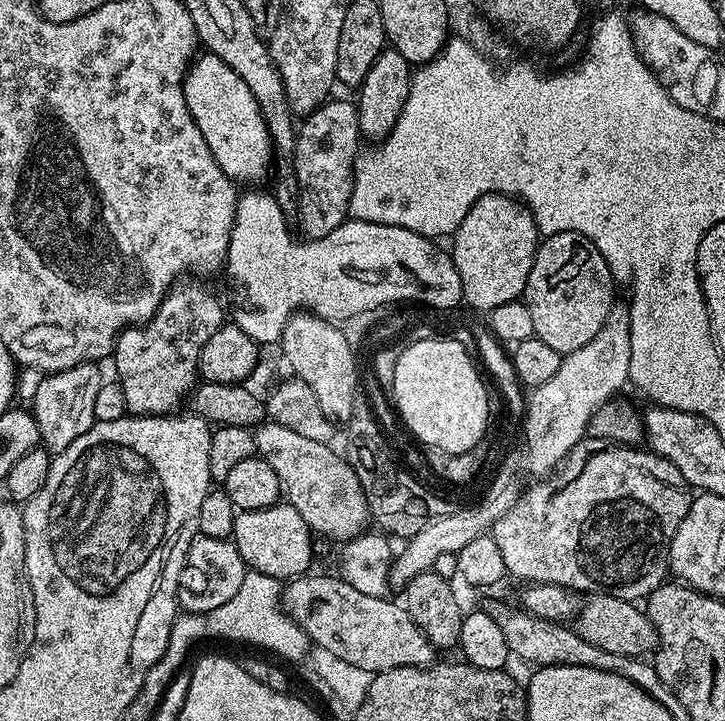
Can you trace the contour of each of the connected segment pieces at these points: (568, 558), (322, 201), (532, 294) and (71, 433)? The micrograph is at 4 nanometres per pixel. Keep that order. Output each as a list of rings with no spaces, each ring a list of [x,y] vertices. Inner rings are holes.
[[[585,438],[580,443],[574,446],[574,450],[570,450],[570,454],[565,458],[564,463],[560,465],[558,472],[559,475],[564,475],[566,479],[561,484],[544,484],[548,482],[540,482],[533,492],[525,491],[520,499],[510,510],[506,510],[506,514],[502,514],[492,523],[490,534],[494,538],[494,542],[498,542],[498,550],[502,553],[502,562],[506,562],[506,573],[509,577],[513,576],[516,580],[525,580],[525,585],[531,586],[533,584],[557,584],[563,588],[571,588],[576,594],[591,594],[594,592],[601,592],[602,594],[610,594],[614,598],[622,598],[623,600],[630,600],[633,602],[643,601],[659,584],[665,583],[666,577],[669,575],[668,571],[668,551],[670,550],[670,542],[674,542],[674,534],[678,530],[678,526],[682,526],[682,518],[686,518],[686,510],[690,510],[692,505],[693,493],[690,491],[690,485],[682,478],[682,474],[678,470],[678,466],[674,466],[666,458],[656,455],[651,450],[643,450],[639,452],[640,448],[636,446],[625,446],[622,443],[613,443],[603,439]]]
[[[329,99],[303,117],[304,125],[299,125],[296,134],[296,172],[300,187],[300,210],[298,222],[304,227],[308,240],[326,238],[338,225],[349,219],[348,207],[354,182],[356,157],[362,148],[360,123],[358,122],[358,107],[348,100]]]
[[[563,232],[541,239],[522,297],[534,322],[535,339],[546,342],[546,346],[561,354],[586,346],[601,330],[614,307],[612,283],[610,266],[590,238]]]
[[[96,362],[75,364],[61,372],[50,372],[36,388],[32,396],[30,411],[38,422],[40,444],[47,448],[49,453],[55,454],[66,450],[70,442],[82,438],[86,430],[90,430],[96,423],[94,402],[98,399],[98,390],[102,383],[100,377],[101,365]]]

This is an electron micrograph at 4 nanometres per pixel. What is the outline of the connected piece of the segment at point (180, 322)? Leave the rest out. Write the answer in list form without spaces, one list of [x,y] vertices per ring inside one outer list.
[[[197,279],[189,280],[192,280],[189,284],[173,284],[149,320],[125,328],[116,337],[116,347],[112,349],[110,360],[116,363],[115,379],[124,395],[125,409],[133,416],[168,416],[175,413],[179,409],[176,407],[183,400],[185,403],[186,397],[198,383],[196,367],[202,346],[210,342],[210,334],[217,332],[226,323],[226,308],[220,305],[219,298],[206,285],[194,281]]]

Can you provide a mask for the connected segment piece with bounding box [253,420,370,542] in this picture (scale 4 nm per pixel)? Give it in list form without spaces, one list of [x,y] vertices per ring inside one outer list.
[[[269,420],[259,425],[253,436],[257,455],[278,474],[287,503],[298,510],[313,533],[347,542],[365,531],[370,513],[356,471],[343,455],[338,456],[331,449],[329,443],[311,441]]]

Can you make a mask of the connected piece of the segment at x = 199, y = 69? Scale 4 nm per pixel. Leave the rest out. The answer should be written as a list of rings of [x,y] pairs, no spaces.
[[[205,51],[193,59],[184,75],[184,97],[202,138],[206,138],[206,146],[210,146],[210,154],[214,154],[214,162],[232,181],[256,186],[259,180],[269,179],[273,150],[262,110],[250,87],[222,58]]]

